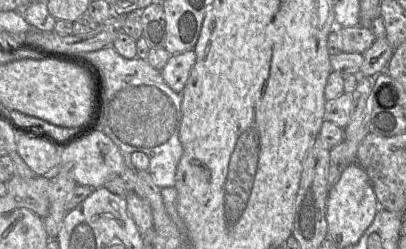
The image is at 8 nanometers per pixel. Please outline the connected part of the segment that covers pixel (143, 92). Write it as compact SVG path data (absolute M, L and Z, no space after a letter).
M112 45L84 53L61 52L86 61L98 78L100 105L94 129L107 135L126 156L134 152L145 153L149 158L148 172L155 184L160 188L174 187L177 166L183 154L183 146L179 137L182 120L182 94L172 90L164 81L161 71L152 67L146 59L124 58Z

